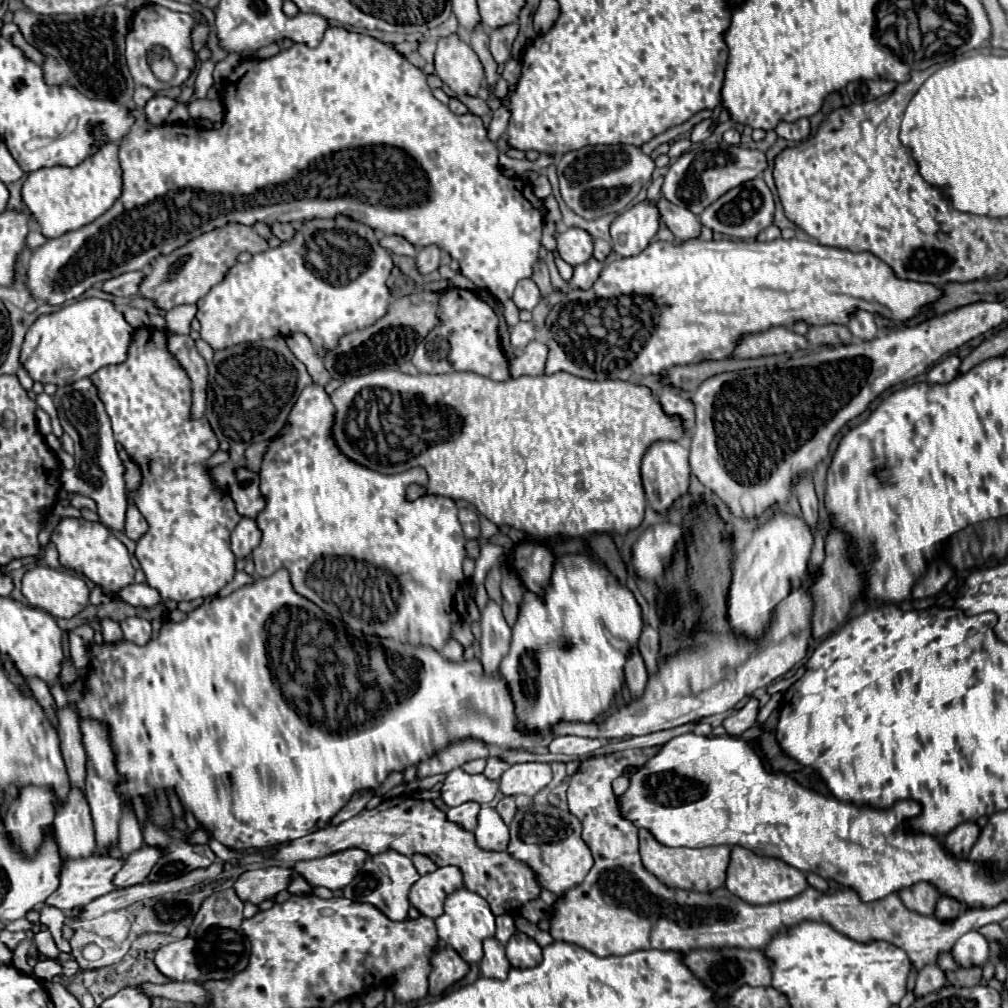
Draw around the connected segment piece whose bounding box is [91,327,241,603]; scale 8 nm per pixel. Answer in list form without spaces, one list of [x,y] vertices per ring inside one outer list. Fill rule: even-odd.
[[[141,327],[133,335],[129,357],[125,363],[101,367],[91,375],[111,417],[113,435],[141,467],[143,483],[129,499],[137,505],[149,523],[149,531],[137,541],[135,557],[147,577],[147,585],[155,587],[163,601],[193,601],[199,597],[217,595],[235,575],[235,555],[229,547],[229,537],[241,515],[235,511],[227,489],[215,489],[215,483],[205,467],[211,453],[217,451],[219,441],[211,431],[207,419],[189,419],[191,383],[177,361],[167,353],[165,333],[155,327]]]

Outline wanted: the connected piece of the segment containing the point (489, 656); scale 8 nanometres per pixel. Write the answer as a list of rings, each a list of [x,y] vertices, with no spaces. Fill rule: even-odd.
[[[489,601],[481,613],[481,639],[479,639],[479,661],[485,675],[495,675],[501,659],[507,655],[511,643],[511,627],[505,623],[501,607]]]

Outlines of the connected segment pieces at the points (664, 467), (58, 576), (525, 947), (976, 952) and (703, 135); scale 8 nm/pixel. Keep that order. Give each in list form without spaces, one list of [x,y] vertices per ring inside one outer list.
[[[655,441],[655,443],[651,443],[651,447],[645,451],[643,463],[641,463],[641,477],[643,477],[643,487],[645,487],[649,507],[663,513],[671,507],[671,503],[679,495],[683,495],[687,491],[689,473],[691,473],[687,457],[689,457],[689,449],[685,449],[679,441]]]
[[[49,567],[27,571],[21,591],[29,605],[43,609],[57,619],[71,619],[89,605],[89,587],[83,577]]]
[[[517,931],[507,943],[507,959],[511,967],[535,967],[541,963],[541,947],[531,937]]]
[[[969,931],[955,941],[951,955],[961,967],[981,967],[989,957],[989,943],[979,931]]]
[[[705,119],[705,121],[701,121],[701,123],[697,123],[695,127],[693,127],[693,133],[691,133],[691,141],[693,143],[699,143],[699,141],[705,141],[711,133],[713,133],[713,129],[717,127],[717,119]]]

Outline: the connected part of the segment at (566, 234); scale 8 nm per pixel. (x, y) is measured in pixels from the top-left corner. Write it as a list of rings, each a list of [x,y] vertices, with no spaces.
[[[571,227],[557,235],[557,251],[563,261],[567,261],[569,265],[575,267],[575,265],[591,259],[593,239],[591,239],[591,235],[587,235],[587,231]]]

